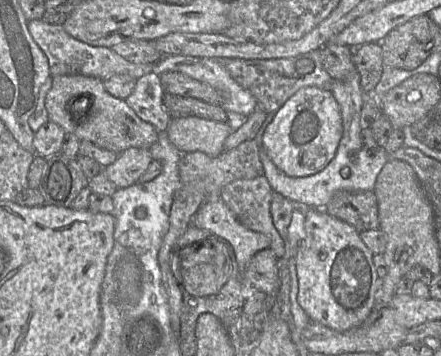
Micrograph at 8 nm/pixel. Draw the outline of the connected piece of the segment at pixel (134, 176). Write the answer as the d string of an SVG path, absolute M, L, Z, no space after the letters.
M131 147L120 153L116 161L104 168L104 171L117 188L129 187L139 180L151 164L153 158L150 150L145 148Z

